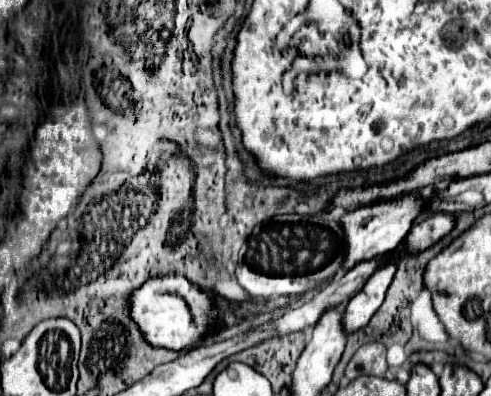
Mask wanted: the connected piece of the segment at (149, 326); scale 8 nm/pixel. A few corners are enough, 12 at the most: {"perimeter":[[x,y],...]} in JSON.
{"perimeter":[[180,275],[132,293],[148,343],[172,351],[206,337],[222,309]]}

